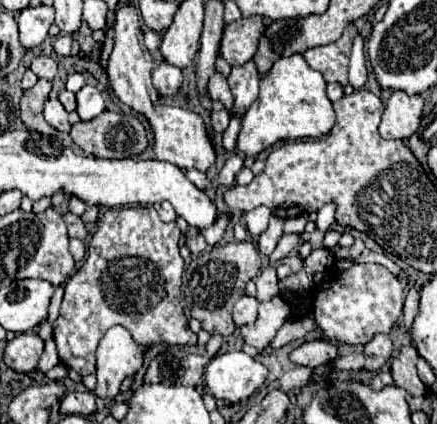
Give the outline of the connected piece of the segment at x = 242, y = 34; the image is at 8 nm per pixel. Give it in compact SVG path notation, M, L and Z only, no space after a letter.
M247 17L225 25L219 57L223 57L229 65L245 65L255 55L263 29L265 23L261 17Z

